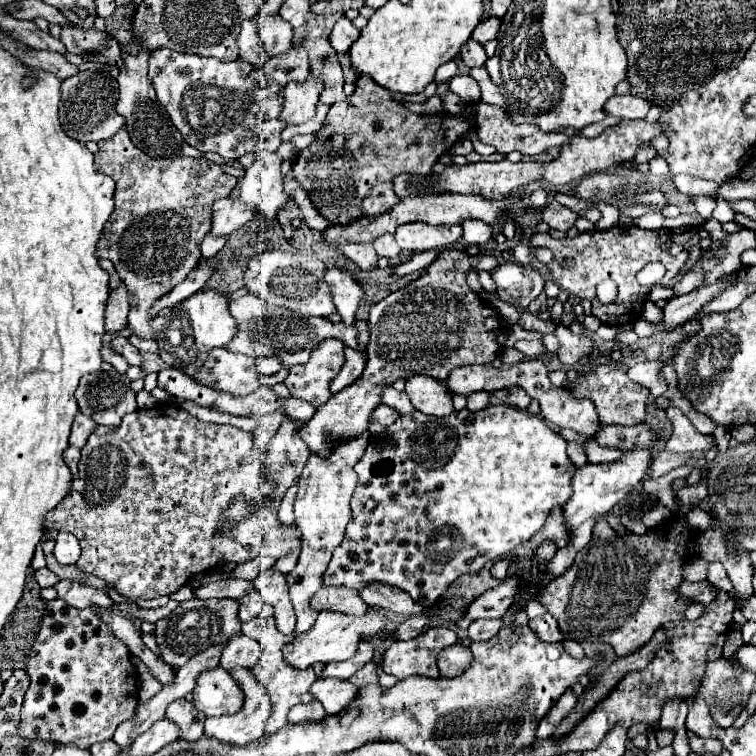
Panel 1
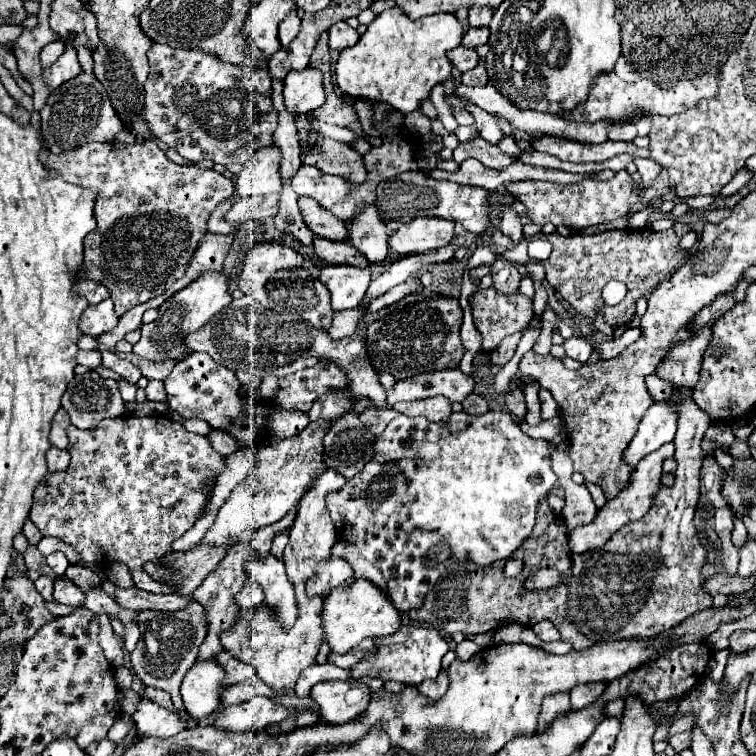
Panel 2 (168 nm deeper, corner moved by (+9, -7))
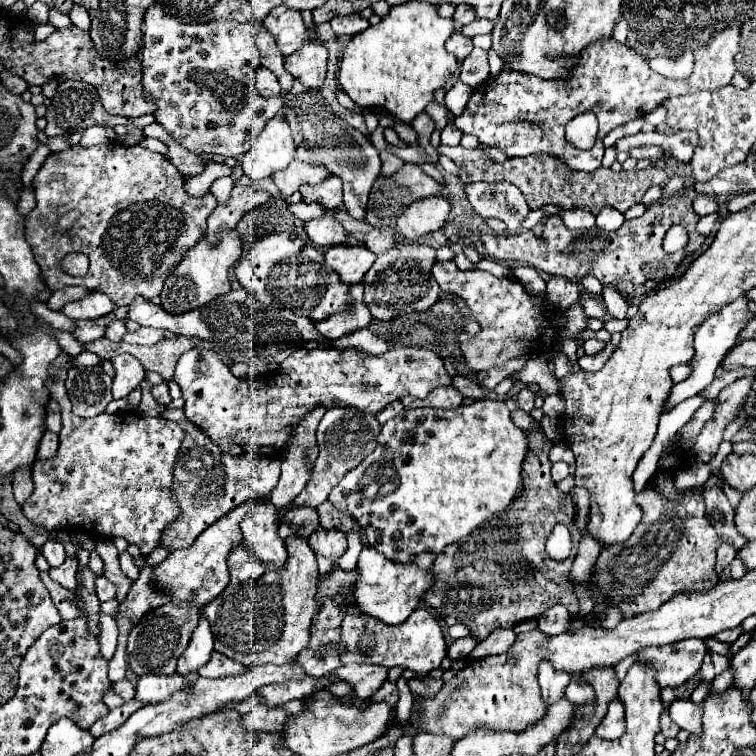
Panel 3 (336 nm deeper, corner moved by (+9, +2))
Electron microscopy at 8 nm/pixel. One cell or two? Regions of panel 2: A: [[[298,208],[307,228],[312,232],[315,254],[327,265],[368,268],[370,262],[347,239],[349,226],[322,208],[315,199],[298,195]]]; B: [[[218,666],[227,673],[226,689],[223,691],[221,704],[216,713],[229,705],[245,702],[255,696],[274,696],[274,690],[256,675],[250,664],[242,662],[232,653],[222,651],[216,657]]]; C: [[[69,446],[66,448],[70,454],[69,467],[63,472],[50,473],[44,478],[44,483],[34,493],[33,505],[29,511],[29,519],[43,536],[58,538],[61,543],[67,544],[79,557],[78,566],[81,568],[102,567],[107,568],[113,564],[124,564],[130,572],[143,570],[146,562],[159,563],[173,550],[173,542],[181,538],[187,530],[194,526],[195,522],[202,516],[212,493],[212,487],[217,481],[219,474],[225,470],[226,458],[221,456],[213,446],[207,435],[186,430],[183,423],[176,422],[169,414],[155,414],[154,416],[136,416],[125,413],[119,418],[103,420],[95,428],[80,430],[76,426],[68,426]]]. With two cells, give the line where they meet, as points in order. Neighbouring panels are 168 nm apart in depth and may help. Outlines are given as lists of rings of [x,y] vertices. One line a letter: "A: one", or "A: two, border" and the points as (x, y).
A: two, border (314, 237), (319, 236), (336, 240), (346, 239)
B: two, border (255, 675), (241, 683), (233, 683), (227, 686)
C: one

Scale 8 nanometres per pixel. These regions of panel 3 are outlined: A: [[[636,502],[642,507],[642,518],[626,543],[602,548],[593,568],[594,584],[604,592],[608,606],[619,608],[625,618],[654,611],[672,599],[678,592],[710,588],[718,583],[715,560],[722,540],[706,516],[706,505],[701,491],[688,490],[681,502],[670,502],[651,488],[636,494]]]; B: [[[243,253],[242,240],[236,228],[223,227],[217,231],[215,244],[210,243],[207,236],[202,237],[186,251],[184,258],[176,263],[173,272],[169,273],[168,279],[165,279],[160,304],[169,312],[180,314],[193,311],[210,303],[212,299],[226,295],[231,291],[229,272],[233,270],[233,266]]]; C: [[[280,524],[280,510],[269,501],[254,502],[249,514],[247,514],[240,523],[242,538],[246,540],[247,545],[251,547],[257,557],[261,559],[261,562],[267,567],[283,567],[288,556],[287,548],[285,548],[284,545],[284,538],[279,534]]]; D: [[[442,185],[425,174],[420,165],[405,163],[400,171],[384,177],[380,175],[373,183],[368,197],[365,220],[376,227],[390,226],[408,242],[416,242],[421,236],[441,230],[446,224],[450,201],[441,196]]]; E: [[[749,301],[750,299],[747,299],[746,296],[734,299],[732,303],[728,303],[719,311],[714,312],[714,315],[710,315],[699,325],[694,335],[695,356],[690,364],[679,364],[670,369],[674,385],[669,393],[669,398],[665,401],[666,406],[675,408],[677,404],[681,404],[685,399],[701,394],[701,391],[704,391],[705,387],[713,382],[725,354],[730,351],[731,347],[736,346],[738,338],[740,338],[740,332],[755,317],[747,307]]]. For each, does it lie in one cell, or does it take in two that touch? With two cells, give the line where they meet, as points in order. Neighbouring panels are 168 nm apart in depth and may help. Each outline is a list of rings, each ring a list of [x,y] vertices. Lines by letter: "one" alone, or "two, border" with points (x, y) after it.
A: one
B: one
C: one
D: two, border (440, 196), (430, 195), (412, 201), (396, 218), (396, 227)
E: two, border (690, 364), (691, 374), (674, 384)

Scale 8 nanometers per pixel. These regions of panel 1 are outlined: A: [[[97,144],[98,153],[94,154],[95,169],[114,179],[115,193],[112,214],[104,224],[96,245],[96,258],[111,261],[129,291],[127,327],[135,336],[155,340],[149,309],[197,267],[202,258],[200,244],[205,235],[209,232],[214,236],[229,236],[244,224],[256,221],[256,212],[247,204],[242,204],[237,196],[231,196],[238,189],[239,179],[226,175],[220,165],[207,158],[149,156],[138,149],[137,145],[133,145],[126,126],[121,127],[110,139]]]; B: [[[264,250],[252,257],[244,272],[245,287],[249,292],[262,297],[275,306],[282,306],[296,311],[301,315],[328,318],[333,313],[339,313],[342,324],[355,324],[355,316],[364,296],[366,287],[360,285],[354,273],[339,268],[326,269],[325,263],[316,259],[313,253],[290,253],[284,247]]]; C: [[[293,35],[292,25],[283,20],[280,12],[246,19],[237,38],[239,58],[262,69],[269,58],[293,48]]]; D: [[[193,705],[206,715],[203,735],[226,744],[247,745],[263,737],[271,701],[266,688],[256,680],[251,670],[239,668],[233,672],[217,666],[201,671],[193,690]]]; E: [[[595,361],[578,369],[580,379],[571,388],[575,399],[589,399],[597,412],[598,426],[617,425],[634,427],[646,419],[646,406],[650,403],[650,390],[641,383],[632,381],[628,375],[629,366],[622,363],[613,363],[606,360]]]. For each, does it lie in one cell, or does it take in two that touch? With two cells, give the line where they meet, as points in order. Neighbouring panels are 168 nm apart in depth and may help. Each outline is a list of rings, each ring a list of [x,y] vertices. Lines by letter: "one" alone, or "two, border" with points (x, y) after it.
A: two, border (230, 196), (219, 198), (211, 207), (212, 214), (209, 231)
B: two, border (327, 270), (322, 279), (328, 285), (330, 297), (337, 312)
C: two, border (255, 17), (257, 35), (261, 40), (263, 50), (269, 57)
D: two, border (231, 672), (232, 677), (244, 694), (243, 704), (231, 714), (209, 716), (207, 718)
E: one

